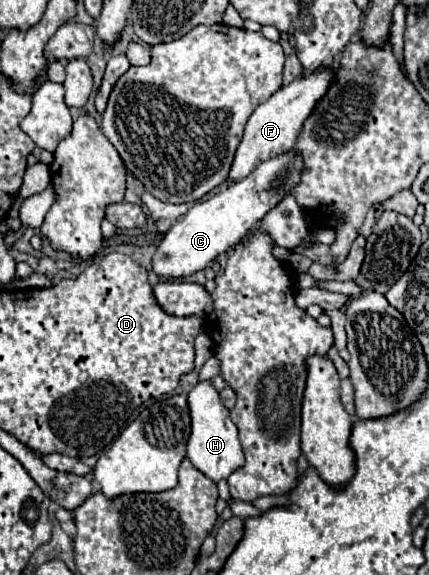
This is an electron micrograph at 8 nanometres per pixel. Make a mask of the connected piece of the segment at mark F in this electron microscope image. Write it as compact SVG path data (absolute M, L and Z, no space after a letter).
M322 68L322 72L310 72L298 76L288 86L282 86L278 92L274 92L264 104L260 104L244 128L244 138L236 150L236 158L230 168L230 178L242 180L262 160L292 150L294 144L298 142L298 132L302 132L302 124L306 122L306 116L310 116L310 112L314 112L314 104L318 104L318 100L326 96L326 88L330 88L330 68Z

